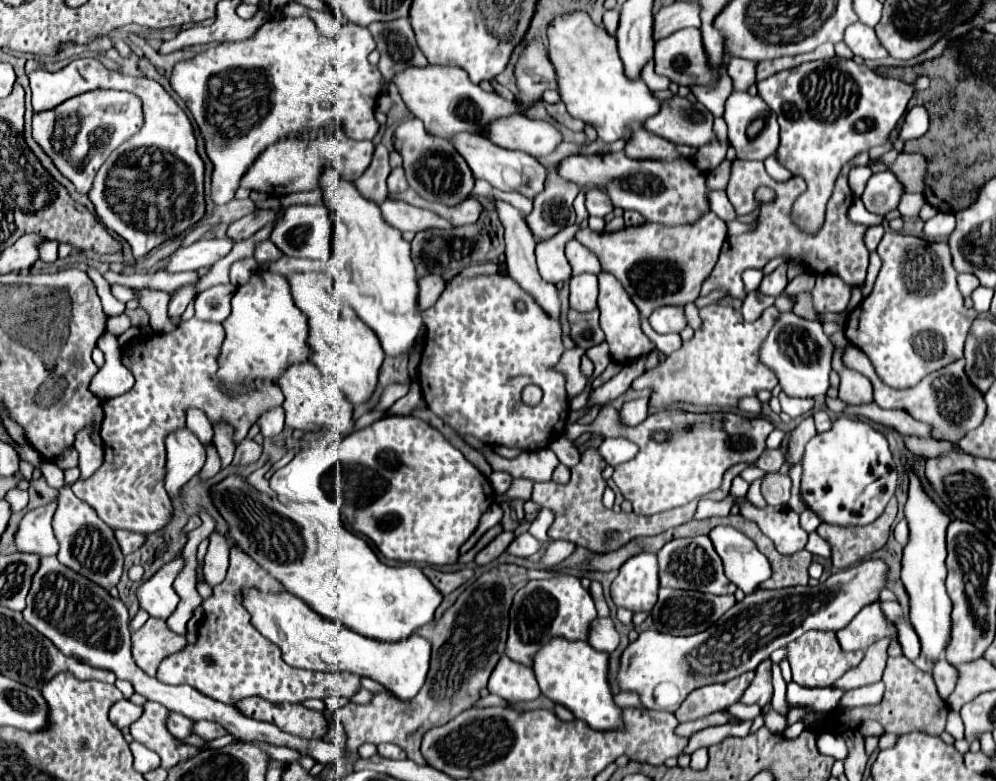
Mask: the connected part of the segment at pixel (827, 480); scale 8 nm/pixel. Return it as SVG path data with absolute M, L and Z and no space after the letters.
M840 416L828 432L816 434L804 452L802 458L804 474L802 474L802 494L808 502L810 510L814 510L822 522L828 524L840 524L840 526L864 526L874 522L886 508L888 500L894 496L898 472L894 468L894 458L888 448L888 440L884 434L876 428L872 428L868 422L852 420L848 416Z

